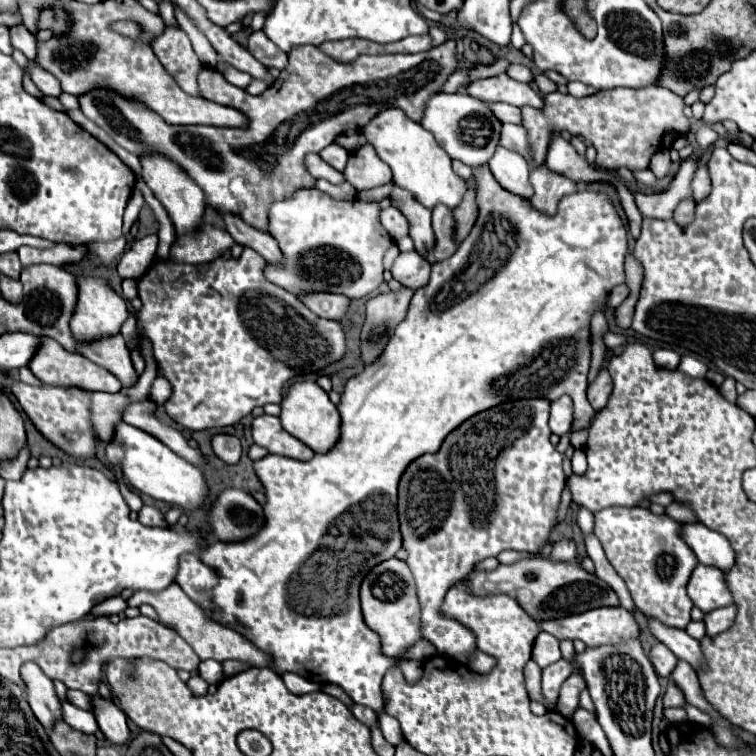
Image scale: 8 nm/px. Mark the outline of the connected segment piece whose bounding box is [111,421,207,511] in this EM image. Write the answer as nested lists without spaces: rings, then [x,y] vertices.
[[[119,421],[115,425],[111,441],[125,449],[125,455],[121,459],[121,469],[133,489],[137,489],[153,499],[165,501],[173,507],[179,507],[183,511],[199,509],[201,501],[207,495],[207,485],[205,485],[201,469],[197,469],[195,465],[191,465],[185,459],[181,459],[179,455],[175,455],[171,449],[167,449],[161,441],[157,441],[149,433],[137,429],[137,427],[131,427],[123,421]]]

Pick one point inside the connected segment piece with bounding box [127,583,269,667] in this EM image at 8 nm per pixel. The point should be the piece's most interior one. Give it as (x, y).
(211, 641)

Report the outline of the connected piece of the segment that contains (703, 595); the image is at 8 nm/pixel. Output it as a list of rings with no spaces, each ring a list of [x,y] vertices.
[[[697,565],[687,585],[691,601],[703,611],[713,611],[733,603],[733,597],[723,581],[723,571],[717,567]]]

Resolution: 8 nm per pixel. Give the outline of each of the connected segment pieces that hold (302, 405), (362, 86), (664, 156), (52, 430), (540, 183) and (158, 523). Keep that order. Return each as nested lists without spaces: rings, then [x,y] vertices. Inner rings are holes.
[[[297,381],[287,389],[281,401],[279,419],[289,435],[309,445],[315,453],[325,453],[339,439],[339,411],[315,381]]]
[[[453,39],[445,41],[443,45],[423,51],[423,53],[413,53],[413,55],[361,55],[359,59],[351,63],[339,63],[333,61],[329,55],[325,55],[319,47],[305,45],[303,49],[295,49],[295,53],[289,53],[289,65],[287,69],[281,71],[279,79],[263,93],[257,97],[251,97],[245,89],[239,89],[231,83],[225,81],[225,77],[211,67],[203,67],[199,71],[198,86],[202,97],[236,108],[241,111],[247,119],[249,125],[243,129],[219,129],[219,127],[205,127],[205,125],[167,125],[157,113],[151,113],[151,109],[143,107],[135,99],[125,99],[119,97],[117,93],[111,93],[107,89],[95,89],[87,95],[79,97],[81,111],[95,121],[101,129],[105,129],[115,143],[125,147],[127,151],[141,155],[147,151],[157,151],[179,163],[193,179],[195,183],[203,189],[207,203],[215,209],[221,211],[233,211],[239,217],[243,217],[249,225],[253,225],[259,231],[267,231],[267,209],[271,203],[287,199],[291,193],[299,189],[311,189],[315,179],[307,177],[307,171],[303,169],[303,157],[307,153],[319,153],[327,145],[335,141],[337,135],[341,135],[347,129],[363,129],[375,113],[387,109],[387,107],[399,107],[411,117],[413,121],[421,121],[425,103],[431,95],[439,91],[439,87],[445,83],[445,79],[459,69],[459,59],[455,57],[455,43]],[[235,177],[243,177],[251,191],[257,195],[259,205],[257,207],[247,207],[245,203],[237,201],[233,193],[229,191],[229,183]]]
[[[659,149],[649,163],[649,169],[655,173],[655,177],[665,177],[669,171],[671,159],[669,159],[669,149]]]
[[[15,381],[11,391],[19,399],[21,409],[29,415],[29,419],[43,433],[45,439],[49,439],[53,445],[57,445],[65,453],[81,457],[81,459],[95,455],[95,431],[91,425],[91,411],[89,411],[93,393],[87,393],[83,389],[63,389],[53,385],[31,387],[21,381]]]
[[[545,165],[531,171],[531,185],[535,189],[535,195],[529,199],[533,209],[539,209],[545,215],[555,215],[559,201],[577,191],[577,183],[563,175],[551,173]]]
[[[143,505],[143,509],[139,511],[139,521],[143,525],[155,525],[155,527],[169,527],[169,523],[165,521],[165,513],[159,511],[157,507],[151,505]]]

